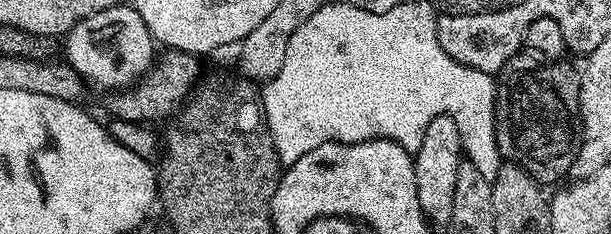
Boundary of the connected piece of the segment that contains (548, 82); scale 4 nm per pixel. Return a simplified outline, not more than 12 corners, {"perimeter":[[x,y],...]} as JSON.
{"perimeter":[[577,67],[499,72],[496,143],[539,184],[580,147]]}

